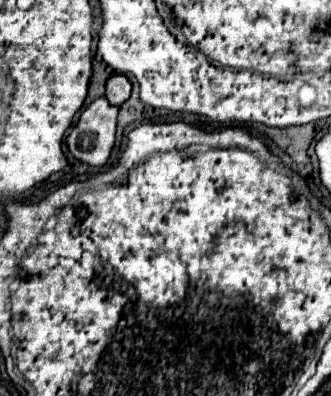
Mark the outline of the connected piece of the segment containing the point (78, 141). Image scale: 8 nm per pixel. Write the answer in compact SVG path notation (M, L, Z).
M105 96L93 100L67 132L69 152L89 166L103 166L115 144L117 112L119 108L111 106Z

